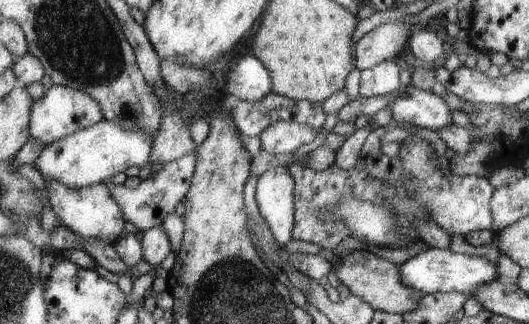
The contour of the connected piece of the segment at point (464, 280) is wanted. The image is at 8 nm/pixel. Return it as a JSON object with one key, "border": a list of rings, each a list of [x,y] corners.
{"border":[[[425,249],[399,265],[399,268],[401,281],[411,289],[424,294],[461,292],[469,297],[480,285],[489,283],[498,277],[496,265],[488,259],[452,252],[450,249]]]}

